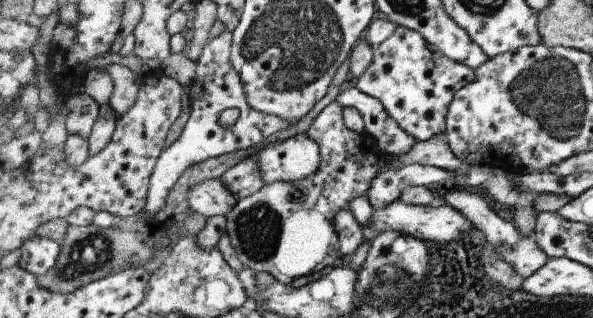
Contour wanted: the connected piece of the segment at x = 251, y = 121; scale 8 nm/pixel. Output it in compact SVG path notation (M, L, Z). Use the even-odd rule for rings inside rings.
M226 29L218 37L210 39L204 45L204 51L197 61L198 71L194 77L194 83L190 86L192 109L188 123L186 123L178 141L165 149L158 160L157 169L154 170L151 179L147 207L144 207L144 211L138 215L142 219L154 217L166 207L168 195L173 191L174 185L182 178L188 167L210 158L256 147L262 141L266 141L268 137L272 137L274 133L290 127L291 123L288 123L286 119L280 119L278 115L262 113L250 107L250 103L246 99L245 83L242 83L241 75L238 75L238 71L231 63L232 43L233 33ZM230 108L238 109L239 117L234 125L224 128L220 125L220 115L222 115L222 111Z

